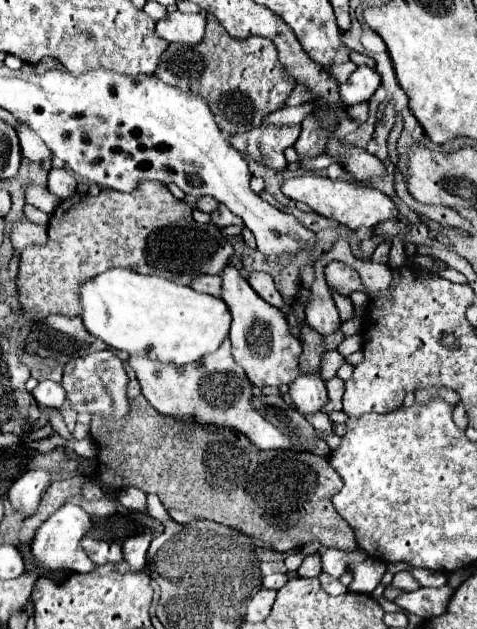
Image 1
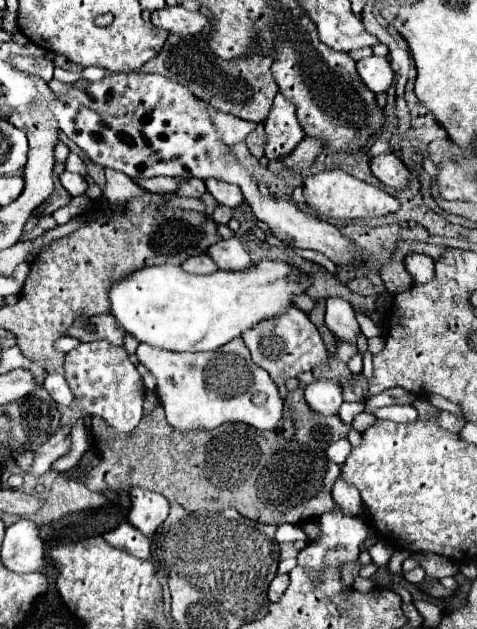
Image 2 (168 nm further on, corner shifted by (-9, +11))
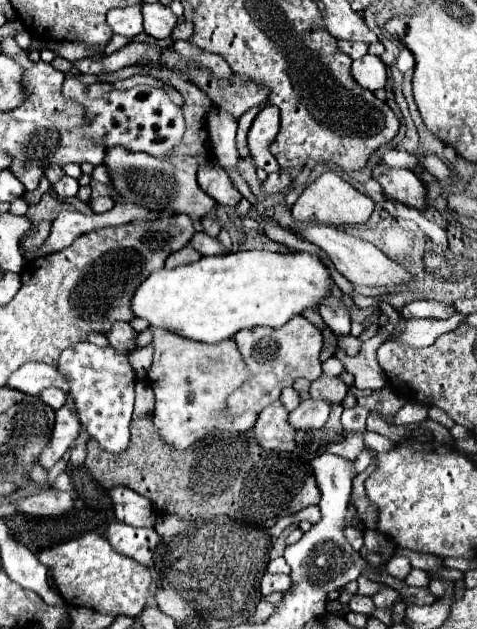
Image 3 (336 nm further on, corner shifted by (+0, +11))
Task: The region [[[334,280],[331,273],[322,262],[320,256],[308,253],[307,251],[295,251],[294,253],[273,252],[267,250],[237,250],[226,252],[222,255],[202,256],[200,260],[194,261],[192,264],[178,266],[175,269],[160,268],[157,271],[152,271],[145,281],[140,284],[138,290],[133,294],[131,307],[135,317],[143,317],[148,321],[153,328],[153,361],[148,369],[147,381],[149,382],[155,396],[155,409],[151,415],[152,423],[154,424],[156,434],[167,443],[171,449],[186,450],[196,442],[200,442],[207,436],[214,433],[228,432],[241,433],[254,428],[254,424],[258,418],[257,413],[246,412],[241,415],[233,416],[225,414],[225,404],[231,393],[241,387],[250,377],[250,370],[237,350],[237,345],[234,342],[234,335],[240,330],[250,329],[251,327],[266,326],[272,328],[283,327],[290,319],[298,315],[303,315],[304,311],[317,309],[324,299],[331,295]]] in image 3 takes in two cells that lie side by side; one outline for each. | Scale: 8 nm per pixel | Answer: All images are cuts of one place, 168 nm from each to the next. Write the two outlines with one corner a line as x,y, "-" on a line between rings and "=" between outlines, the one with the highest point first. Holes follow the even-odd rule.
237,250
226,252
222,255
202,256
200,260
194,261
192,264
178,266
175,269
160,268
152,271
145,281
140,284
138,290
133,294
131,307
135,317
143,317
148,321
152,328
167,329
168,332
178,333
178,336
186,337
189,340
201,343
216,344
234,338
240,330
250,329
251,327
266,326
272,328
283,327
290,319
298,315
303,315
304,311
317,309
324,299
331,295
334,280
331,273
322,262
320,256
308,253
307,251
295,251
294,253
273,252
267,250
=
153,328
153,361
148,369
147,381
155,396
155,409
151,415
156,434
171,449
186,450
214,433
241,433
254,428
257,413
246,412
233,416
225,414
225,404
231,393
241,387
250,377
250,370
237,350
234,338
216,344
201,343
178,336
167,329

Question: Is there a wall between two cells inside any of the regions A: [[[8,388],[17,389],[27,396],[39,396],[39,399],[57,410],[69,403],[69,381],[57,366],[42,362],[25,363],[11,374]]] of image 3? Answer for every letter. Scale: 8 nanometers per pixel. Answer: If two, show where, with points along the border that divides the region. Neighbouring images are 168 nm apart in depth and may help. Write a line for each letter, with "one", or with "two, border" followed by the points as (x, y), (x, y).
A: two, border (67, 393), (56, 386), (48, 386), (39, 396)

